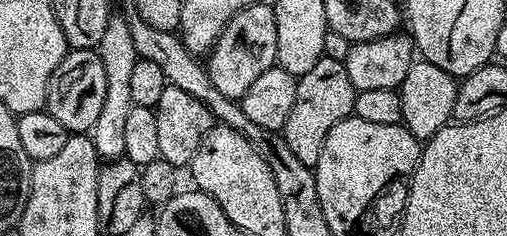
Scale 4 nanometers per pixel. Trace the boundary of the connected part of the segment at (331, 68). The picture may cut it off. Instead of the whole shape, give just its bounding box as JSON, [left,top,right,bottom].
[280,54,356,169]

